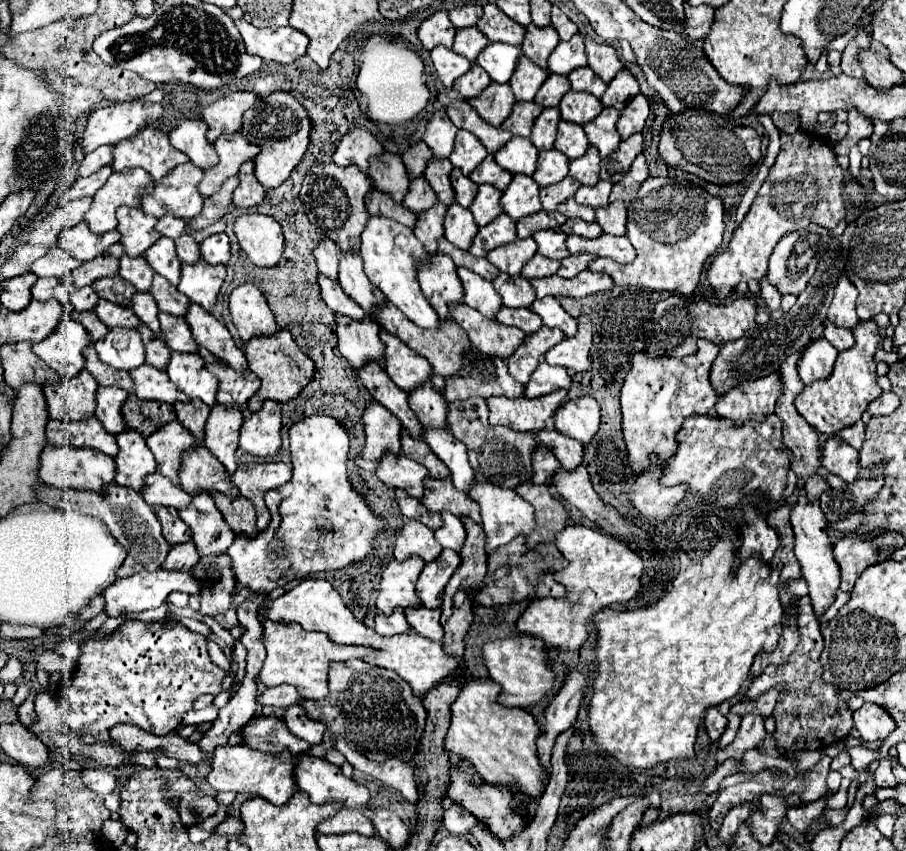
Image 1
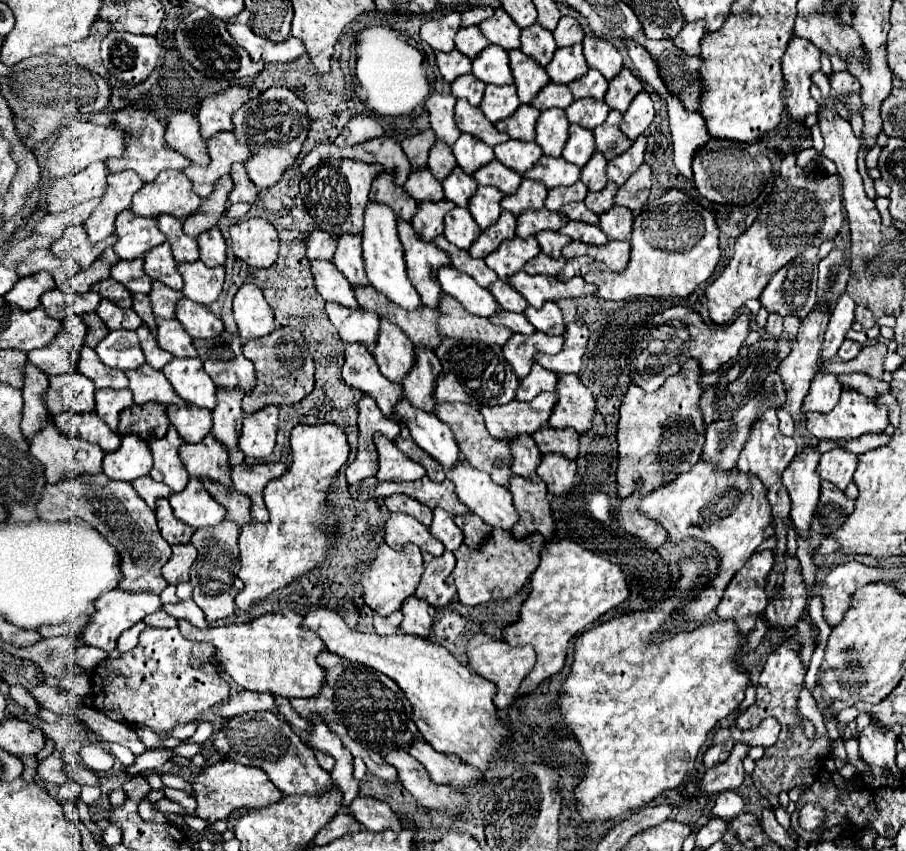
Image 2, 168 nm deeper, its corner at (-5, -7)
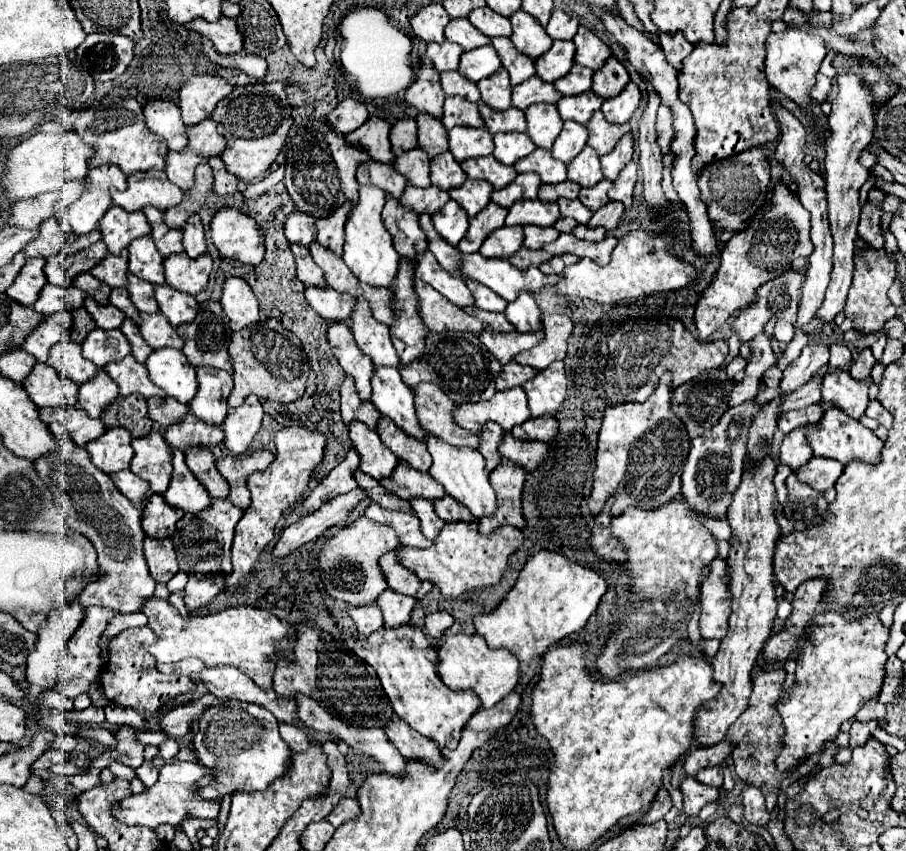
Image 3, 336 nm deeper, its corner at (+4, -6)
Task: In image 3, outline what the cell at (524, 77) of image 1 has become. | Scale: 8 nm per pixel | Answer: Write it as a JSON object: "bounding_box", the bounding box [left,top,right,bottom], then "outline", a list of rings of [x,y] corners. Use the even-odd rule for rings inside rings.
{"bounding_box":[492,37,534,87],"outline":[[[508,37],[504,39],[492,39],[492,45],[496,47],[504,69],[510,75],[510,83],[512,87],[524,83],[526,79],[530,79],[534,73],[534,61],[528,59],[526,55],[522,55],[520,51],[516,51],[516,47],[512,45],[512,41]]]}

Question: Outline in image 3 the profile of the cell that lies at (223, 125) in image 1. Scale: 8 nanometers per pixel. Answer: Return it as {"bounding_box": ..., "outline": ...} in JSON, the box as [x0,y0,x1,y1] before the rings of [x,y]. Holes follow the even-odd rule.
{"bounding_box":[180,75,234,125],"outline":[[[194,75],[180,89],[180,113],[186,125],[198,125],[208,119],[216,105],[232,91],[234,87],[218,75]]]}

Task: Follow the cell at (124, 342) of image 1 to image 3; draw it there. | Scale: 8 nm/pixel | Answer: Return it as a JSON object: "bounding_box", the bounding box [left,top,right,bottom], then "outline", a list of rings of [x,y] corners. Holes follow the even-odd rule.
{"bounding_box":[82,329,130,367],"outline":[[[94,329],[84,339],[84,351],[82,355],[96,363],[98,367],[106,367],[108,363],[122,361],[126,355],[130,355],[130,343],[124,339],[124,333],[120,329]]]}

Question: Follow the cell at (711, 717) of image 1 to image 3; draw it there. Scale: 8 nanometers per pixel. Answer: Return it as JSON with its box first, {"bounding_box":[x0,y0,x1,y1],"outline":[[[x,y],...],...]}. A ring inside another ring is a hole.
{"bounding_box":[698,765,722,785],"outline":[[[722,765],[704,767],[698,771],[698,779],[708,785],[722,785]]]}

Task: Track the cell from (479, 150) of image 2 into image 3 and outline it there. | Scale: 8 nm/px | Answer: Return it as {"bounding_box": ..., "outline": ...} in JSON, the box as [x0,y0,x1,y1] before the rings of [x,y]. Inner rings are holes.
{"bounding_box":[448,127,492,163],"outline":[[[454,127],[448,131],[448,141],[450,153],[458,163],[492,153],[492,135],[488,133],[486,127],[484,129]]]}

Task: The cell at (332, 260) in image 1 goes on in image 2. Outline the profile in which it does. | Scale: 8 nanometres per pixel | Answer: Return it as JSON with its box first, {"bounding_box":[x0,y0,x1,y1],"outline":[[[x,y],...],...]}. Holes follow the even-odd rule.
{"bounding_box":[307,230,337,260],"outline":[[[313,230],[307,236],[307,258],[309,260],[333,260],[337,246],[337,238],[329,236],[329,232]]]}

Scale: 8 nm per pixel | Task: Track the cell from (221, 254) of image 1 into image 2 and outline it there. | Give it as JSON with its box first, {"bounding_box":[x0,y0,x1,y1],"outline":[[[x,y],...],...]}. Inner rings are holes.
{"bounding_box":[197,228,225,268],"outline":[[[211,228],[209,232],[203,232],[197,238],[197,244],[199,244],[201,262],[205,262],[209,268],[225,264],[225,240],[219,228]]]}

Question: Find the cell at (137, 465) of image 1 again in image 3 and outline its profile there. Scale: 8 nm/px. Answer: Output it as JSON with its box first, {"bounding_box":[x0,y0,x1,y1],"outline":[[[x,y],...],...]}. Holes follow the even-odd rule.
{"bounding_box":[86,427,134,475],"outline":[[[114,427],[114,429],[108,429],[100,439],[94,439],[92,443],[88,443],[86,451],[90,453],[92,463],[100,471],[112,475],[116,471],[130,467],[130,461],[134,457],[134,449],[130,441],[132,441],[130,431]]]}

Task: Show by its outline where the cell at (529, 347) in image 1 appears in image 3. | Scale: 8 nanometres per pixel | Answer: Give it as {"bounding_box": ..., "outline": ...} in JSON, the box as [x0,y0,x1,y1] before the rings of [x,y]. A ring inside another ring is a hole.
{"bounding_box":[478,331,544,363],"outline":[[[480,331],[478,333],[480,341],[488,347],[488,351],[502,363],[510,363],[514,361],[514,357],[528,349],[528,347],[534,347],[538,345],[540,341],[544,341],[544,331],[536,331],[536,333],[518,333],[518,331],[512,331],[512,333],[498,333],[498,331]]]}

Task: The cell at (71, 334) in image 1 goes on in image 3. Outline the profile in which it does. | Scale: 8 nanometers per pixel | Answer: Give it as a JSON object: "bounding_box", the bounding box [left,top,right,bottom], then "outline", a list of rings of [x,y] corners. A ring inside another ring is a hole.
{"bounding_box":[22,311,74,363],"outline":[[[58,311],[56,315],[44,317],[44,323],[38,327],[38,331],[28,335],[22,349],[28,351],[30,355],[34,355],[40,363],[46,363],[48,351],[70,331],[72,321],[74,319],[72,319],[70,311]]]}

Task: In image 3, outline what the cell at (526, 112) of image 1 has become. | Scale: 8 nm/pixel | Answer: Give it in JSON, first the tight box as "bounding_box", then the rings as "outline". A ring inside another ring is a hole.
{"bounding_box":[480,103,526,135],"outline":[[[480,103],[480,115],[486,121],[486,127],[492,135],[496,133],[510,133],[510,131],[518,131],[524,133],[526,131],[526,119],[524,119],[524,111],[520,111],[518,107],[510,107],[506,111],[492,111],[488,105]]]}

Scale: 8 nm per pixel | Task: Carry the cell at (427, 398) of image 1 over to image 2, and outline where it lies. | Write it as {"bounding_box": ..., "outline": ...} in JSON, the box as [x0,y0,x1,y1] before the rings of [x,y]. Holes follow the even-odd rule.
{"bounding_box":[401,346,441,412],"outline":[[[413,346],[415,350],[415,364],[401,382],[405,388],[405,396],[411,400],[413,406],[433,412],[435,400],[433,400],[433,386],[437,376],[441,374],[441,362],[437,360],[433,348],[429,346]]]}

